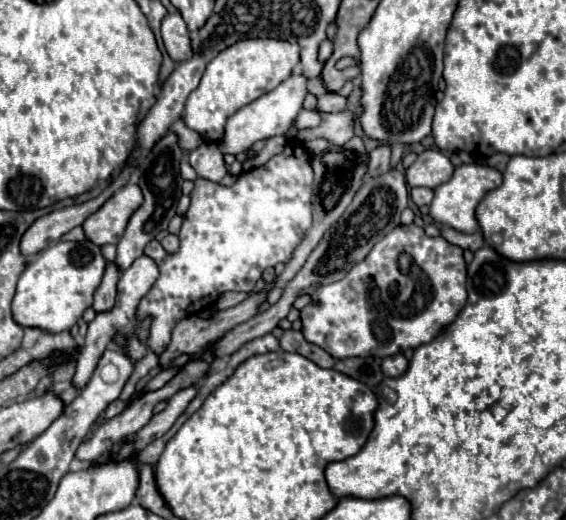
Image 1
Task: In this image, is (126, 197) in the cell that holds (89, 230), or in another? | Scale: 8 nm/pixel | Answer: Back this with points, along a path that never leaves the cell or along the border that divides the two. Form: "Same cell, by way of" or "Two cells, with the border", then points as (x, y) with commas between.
Same cell, by way of (106, 211)

